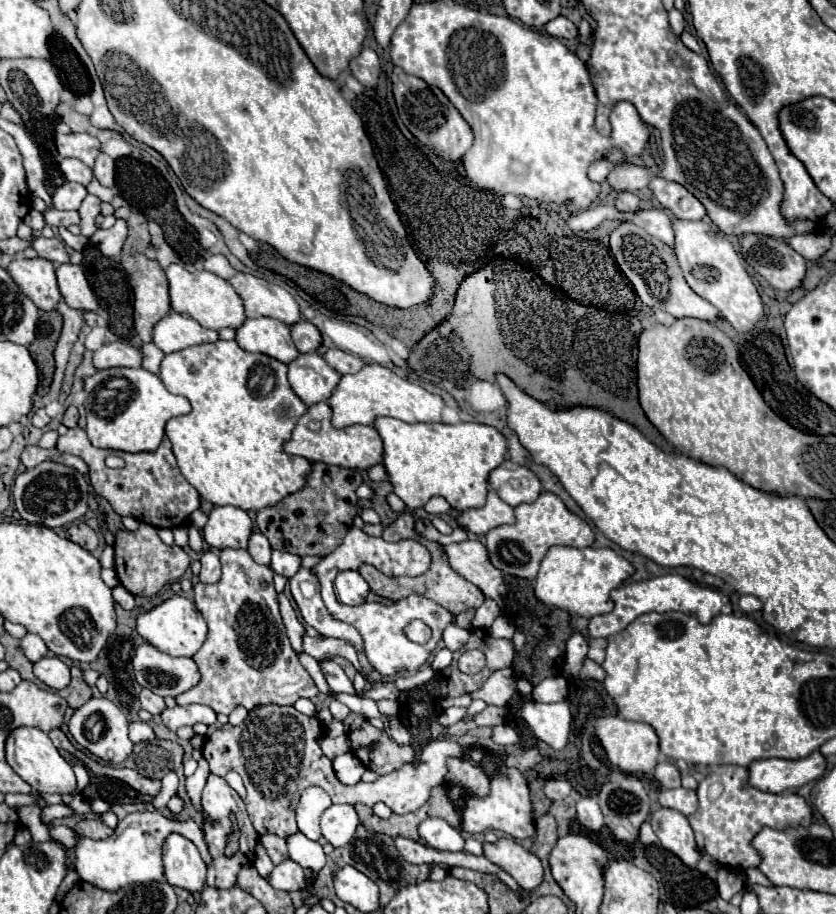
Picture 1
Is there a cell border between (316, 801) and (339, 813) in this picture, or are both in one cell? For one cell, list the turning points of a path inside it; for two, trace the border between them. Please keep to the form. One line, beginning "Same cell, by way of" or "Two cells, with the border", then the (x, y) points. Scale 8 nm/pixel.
Two cells, with the border (322, 836), (322, 830), (320, 829), (321, 816), (323, 815), (323, 812), (325, 812), (327, 808), (330, 808), (334, 803)

